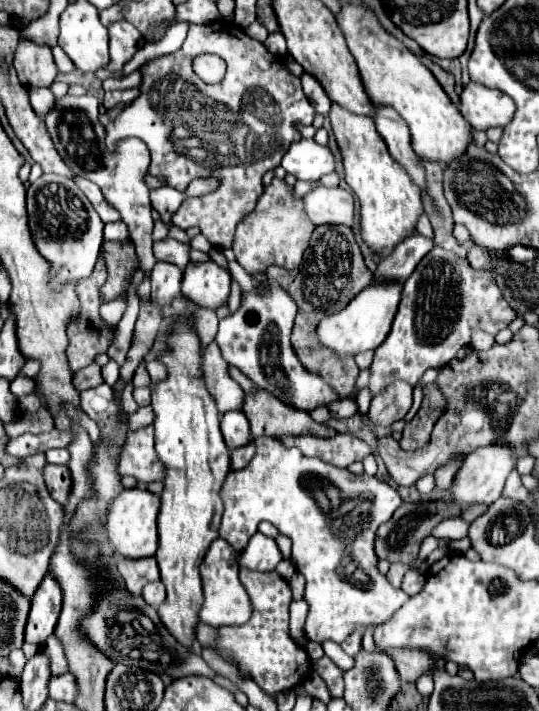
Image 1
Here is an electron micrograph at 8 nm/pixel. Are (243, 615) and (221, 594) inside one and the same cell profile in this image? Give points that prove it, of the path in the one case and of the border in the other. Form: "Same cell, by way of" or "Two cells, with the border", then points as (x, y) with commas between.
Same cell, by way of (232, 606)

